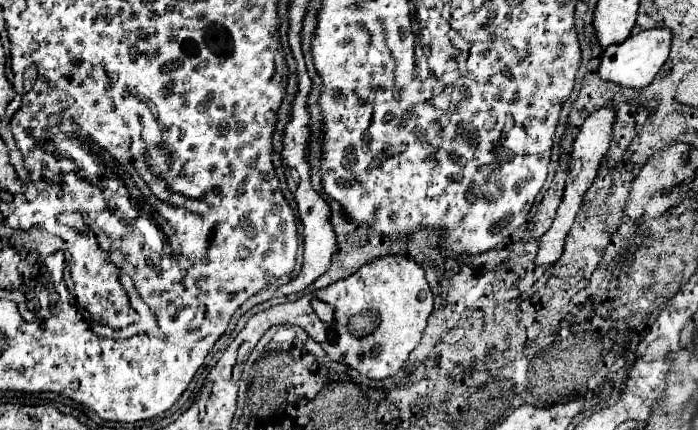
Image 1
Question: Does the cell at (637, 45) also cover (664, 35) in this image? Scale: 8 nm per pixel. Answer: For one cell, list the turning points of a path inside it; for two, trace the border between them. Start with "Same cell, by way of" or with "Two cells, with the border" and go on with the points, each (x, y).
Same cell, by way of (651, 38)

